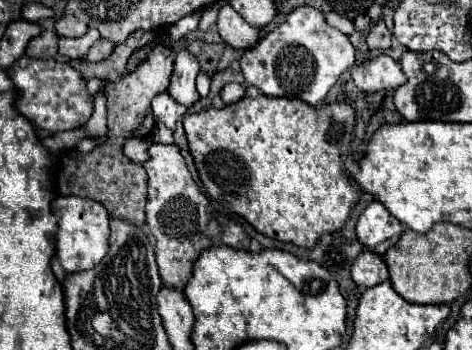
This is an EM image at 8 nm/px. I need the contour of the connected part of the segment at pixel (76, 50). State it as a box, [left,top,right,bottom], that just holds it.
[59,29,99,59]

